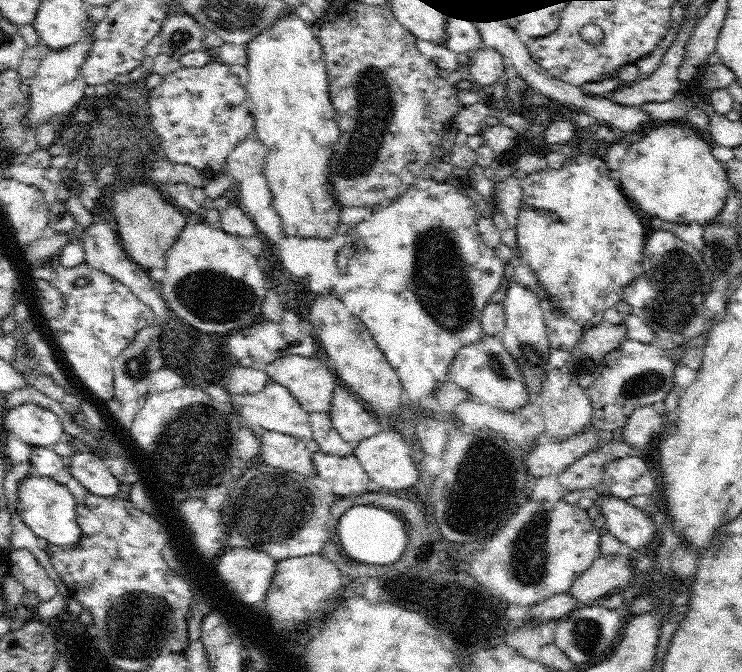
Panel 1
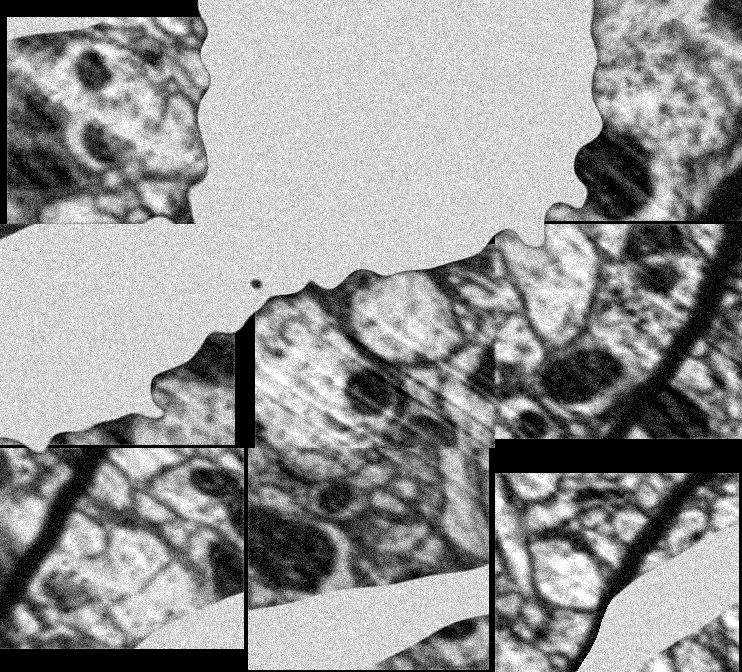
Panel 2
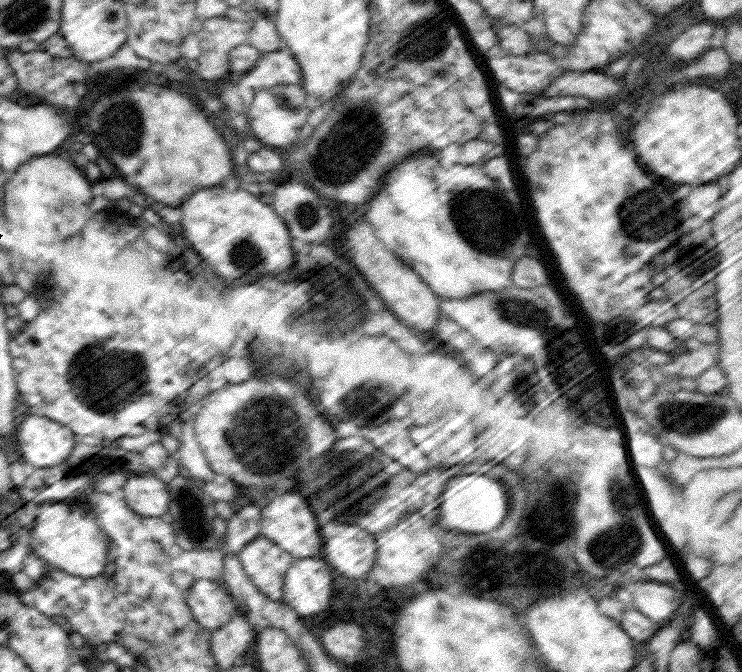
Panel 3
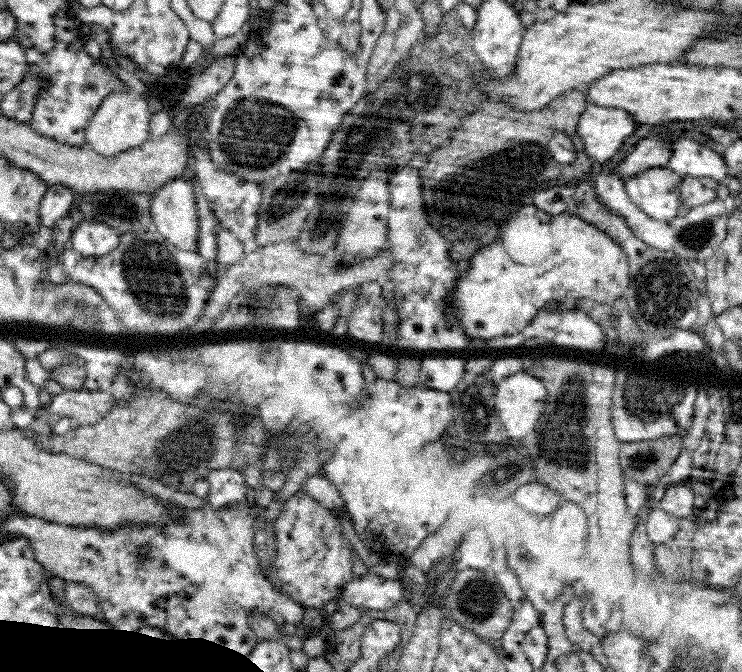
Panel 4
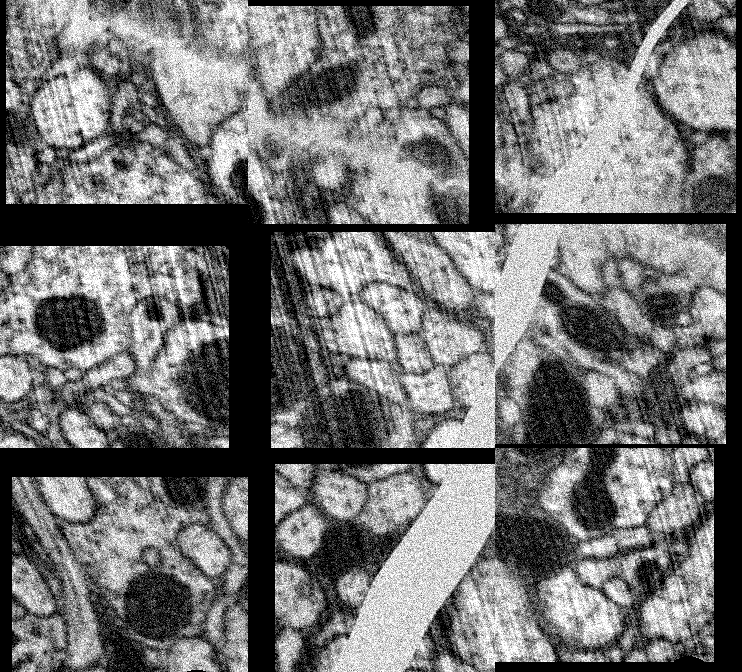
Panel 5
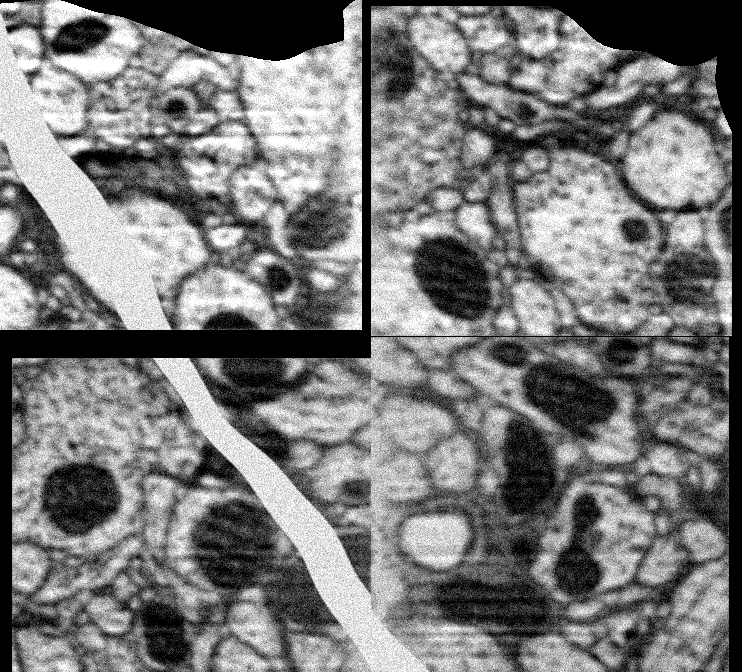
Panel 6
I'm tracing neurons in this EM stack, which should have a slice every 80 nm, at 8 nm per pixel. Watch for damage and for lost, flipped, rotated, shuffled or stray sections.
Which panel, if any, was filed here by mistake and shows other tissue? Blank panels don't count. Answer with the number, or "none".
4

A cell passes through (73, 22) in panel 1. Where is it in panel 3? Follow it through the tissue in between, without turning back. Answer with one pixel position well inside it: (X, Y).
(95, 29)

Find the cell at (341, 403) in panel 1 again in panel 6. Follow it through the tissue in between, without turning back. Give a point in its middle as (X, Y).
(419, 424)

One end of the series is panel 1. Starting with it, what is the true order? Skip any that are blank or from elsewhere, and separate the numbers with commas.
1, 5, 6, 2, 3

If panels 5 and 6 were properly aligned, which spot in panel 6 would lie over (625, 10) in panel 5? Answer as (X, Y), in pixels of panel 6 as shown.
(593, 103)

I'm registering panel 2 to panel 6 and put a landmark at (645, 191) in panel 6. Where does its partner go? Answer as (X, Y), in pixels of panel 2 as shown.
(373, 350)

